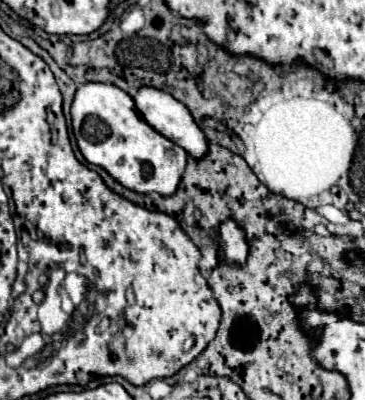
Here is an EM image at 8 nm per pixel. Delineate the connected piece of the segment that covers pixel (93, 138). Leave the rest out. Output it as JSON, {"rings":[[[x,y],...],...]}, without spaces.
{"rings":[[[81,84],[71,106],[71,126],[85,160],[101,166],[121,186],[139,194],[175,194],[187,164],[187,152],[155,132],[125,90],[113,84]]]}

